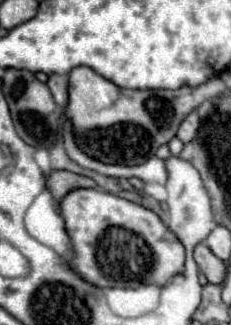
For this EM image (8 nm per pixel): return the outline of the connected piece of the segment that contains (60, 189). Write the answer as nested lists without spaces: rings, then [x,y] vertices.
[[[52,171],[46,181],[48,181],[48,191],[56,199],[66,197],[66,193],[80,189],[80,187],[92,187],[92,189],[96,187],[94,179],[88,179],[88,177],[82,177],[76,173],[68,173],[68,171]]]

